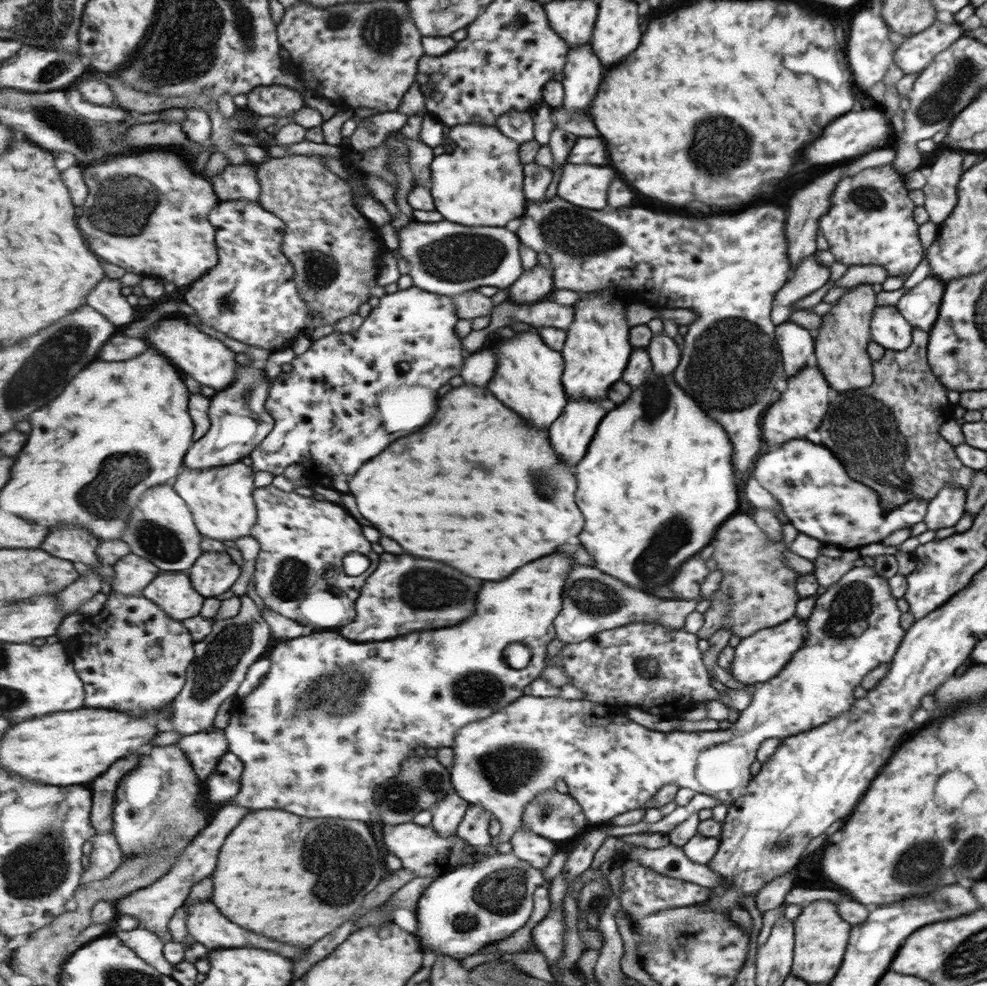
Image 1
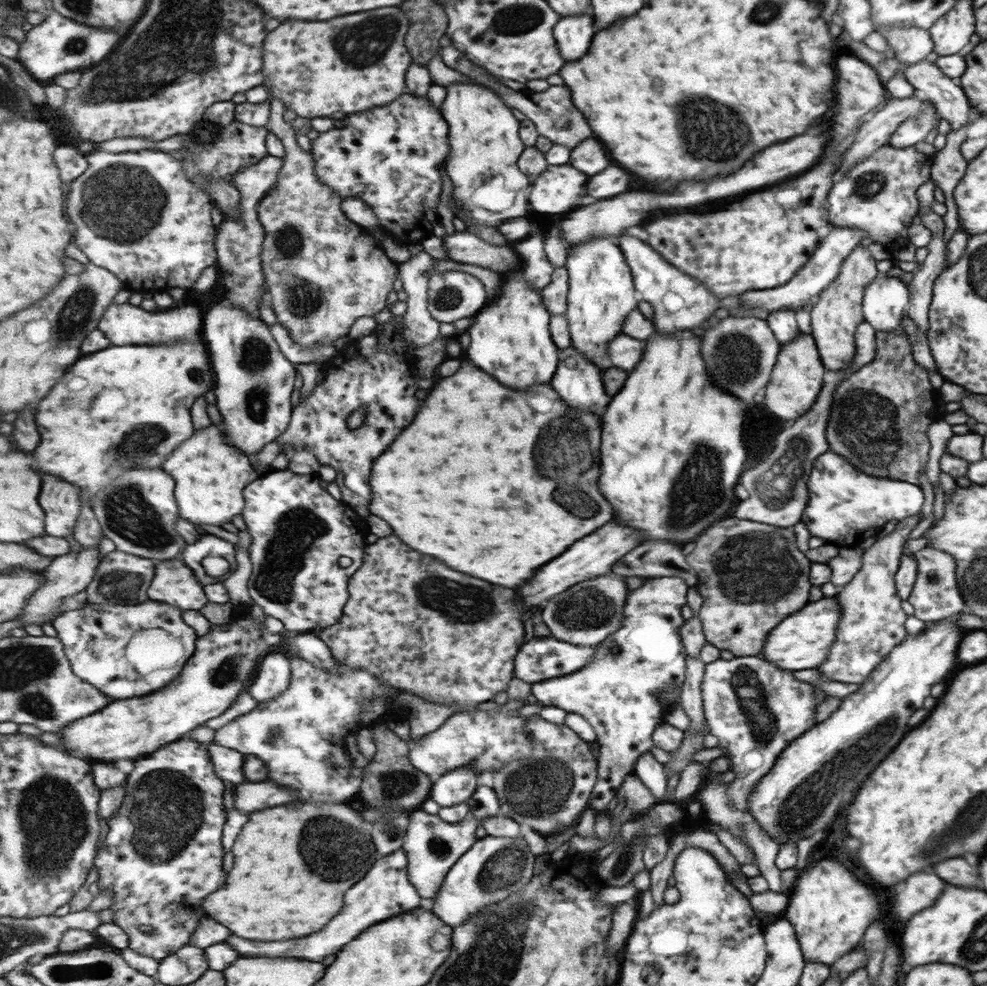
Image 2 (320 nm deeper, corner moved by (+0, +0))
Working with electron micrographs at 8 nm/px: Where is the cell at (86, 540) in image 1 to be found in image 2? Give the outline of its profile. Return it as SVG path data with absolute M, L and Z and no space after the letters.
M43 472L43 496L39 502L47 508L47 534L73 536L82 514L81 490L72 482Z

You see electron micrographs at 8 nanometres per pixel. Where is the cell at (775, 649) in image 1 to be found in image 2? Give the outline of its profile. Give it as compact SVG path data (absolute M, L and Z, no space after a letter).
M823 597L810 602L803 608L785 617L777 626L774 626L764 638L762 651L757 656L778 665L780 669L805 670L817 668L829 654L830 647L837 639L838 620L841 618L841 608L838 600Z

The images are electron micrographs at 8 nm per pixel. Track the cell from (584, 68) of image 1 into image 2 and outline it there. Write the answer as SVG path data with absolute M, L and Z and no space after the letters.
M587 14L579 16L562 16L554 28L562 57L566 60L579 60L591 42L593 20Z

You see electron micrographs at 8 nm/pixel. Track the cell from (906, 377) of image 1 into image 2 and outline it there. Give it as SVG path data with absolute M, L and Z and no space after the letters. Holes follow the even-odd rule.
M902 314L896 329L890 331L874 331L877 345L872 362L859 367L842 380L833 391L830 413L827 419L825 438L828 450L847 456L847 460L861 472L874 477L887 477L893 480L907 481L919 485L919 474L929 460L929 438L925 436L925 428L933 420L935 412L935 390L927 382L927 370L914 360L911 353L910 340L903 328ZM915 414L915 428L903 428L901 424L909 424L909 418Z

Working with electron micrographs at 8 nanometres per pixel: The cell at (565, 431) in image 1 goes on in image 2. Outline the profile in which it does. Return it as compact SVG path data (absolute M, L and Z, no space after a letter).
M569 348L561 351L561 364L558 366L558 372L552 380L555 390L567 400L567 404L572 407L579 406L587 412L595 412L607 404L607 394L605 385L602 383L601 370L583 353L577 352L577 348Z

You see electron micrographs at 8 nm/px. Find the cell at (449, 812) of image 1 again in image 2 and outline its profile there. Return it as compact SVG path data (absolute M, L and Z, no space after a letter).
M471 767L450 770L434 778L430 797L442 807L466 803L478 789L479 774Z

